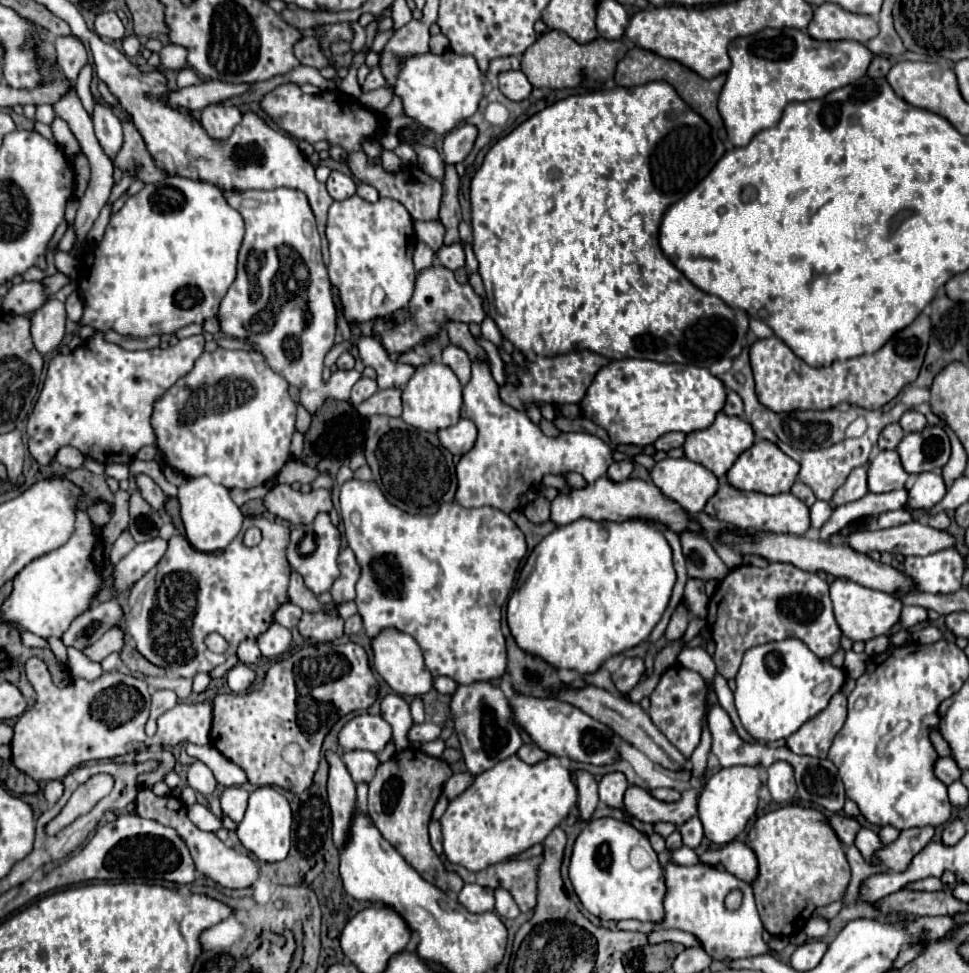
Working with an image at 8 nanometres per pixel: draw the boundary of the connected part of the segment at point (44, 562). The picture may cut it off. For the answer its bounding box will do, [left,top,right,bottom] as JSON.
[5,512,103,638]

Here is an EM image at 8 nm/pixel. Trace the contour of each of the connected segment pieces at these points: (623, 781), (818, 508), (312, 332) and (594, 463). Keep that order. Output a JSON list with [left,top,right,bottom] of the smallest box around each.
[[599,772,627,814],[809,500,833,528],[219,188,337,416],[455,362,613,514]]

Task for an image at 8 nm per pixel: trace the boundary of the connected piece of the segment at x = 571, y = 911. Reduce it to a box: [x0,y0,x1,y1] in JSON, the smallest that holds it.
[515,828,599,946]

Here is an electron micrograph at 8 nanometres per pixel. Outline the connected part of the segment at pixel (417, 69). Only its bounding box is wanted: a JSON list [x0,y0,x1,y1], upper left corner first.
[393,50,485,134]

